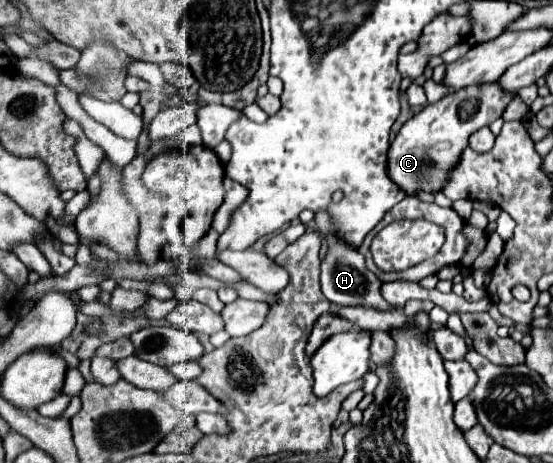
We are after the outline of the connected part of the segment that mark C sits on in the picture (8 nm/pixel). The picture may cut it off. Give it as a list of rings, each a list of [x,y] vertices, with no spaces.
[[[495,83],[471,85],[467,89],[445,95],[437,103],[423,107],[419,113],[403,123],[401,131],[397,133],[387,151],[389,179],[399,185],[405,195],[417,195],[419,191],[435,195],[443,191],[451,169],[459,165],[459,155],[465,147],[469,147],[471,133],[491,125],[497,117],[501,117],[511,97],[513,95],[501,91]]]

